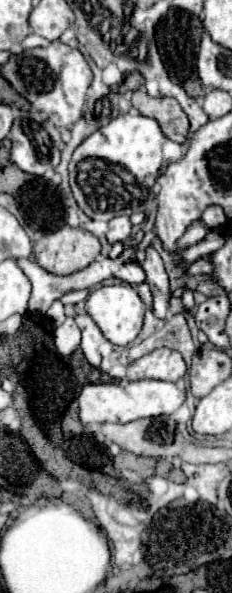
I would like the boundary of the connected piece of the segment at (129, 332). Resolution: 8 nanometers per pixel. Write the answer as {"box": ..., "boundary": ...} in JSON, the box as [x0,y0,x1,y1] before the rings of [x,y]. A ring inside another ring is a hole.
{"box":[86,284,146,346],"boundary":[[[104,284],[92,290],[90,296],[86,298],[86,312],[98,324],[102,334],[116,346],[128,346],[138,336],[142,328],[144,310],[146,310],[144,302],[130,284]]]}

